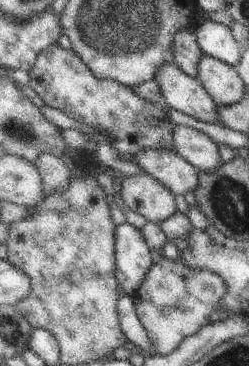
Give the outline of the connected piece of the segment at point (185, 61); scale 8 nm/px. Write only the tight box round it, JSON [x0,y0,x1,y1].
[173,30,203,77]

